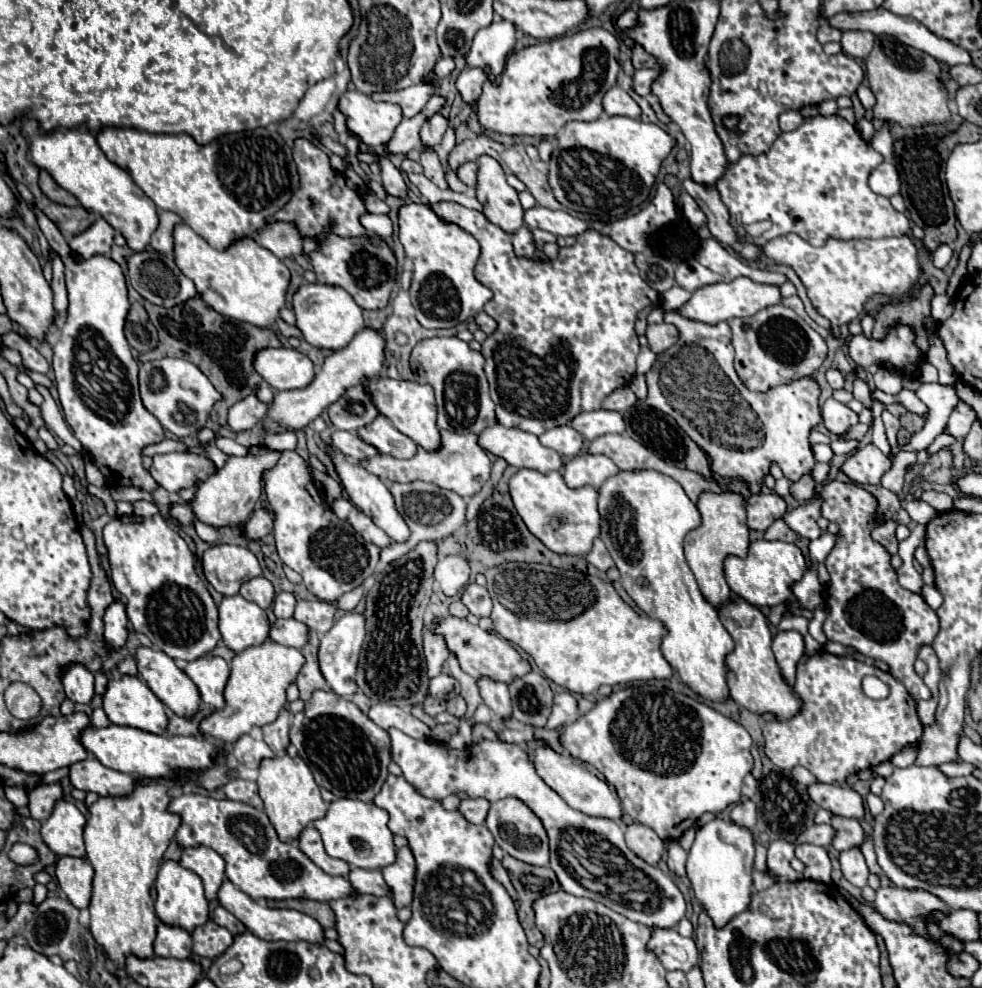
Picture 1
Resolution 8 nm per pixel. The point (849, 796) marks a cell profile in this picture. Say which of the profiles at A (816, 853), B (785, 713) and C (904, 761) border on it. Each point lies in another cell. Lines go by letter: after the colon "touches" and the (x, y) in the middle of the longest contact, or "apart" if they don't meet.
A: apart
B: apart
C: apart

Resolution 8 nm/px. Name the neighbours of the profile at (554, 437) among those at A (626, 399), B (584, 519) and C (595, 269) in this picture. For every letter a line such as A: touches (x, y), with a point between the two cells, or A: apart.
A: apart
B: apart
C: touches (553, 427)

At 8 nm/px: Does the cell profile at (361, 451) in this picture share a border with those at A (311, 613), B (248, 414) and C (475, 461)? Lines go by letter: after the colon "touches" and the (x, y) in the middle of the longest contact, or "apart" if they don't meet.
A: apart
B: apart
C: touches (368, 457)

